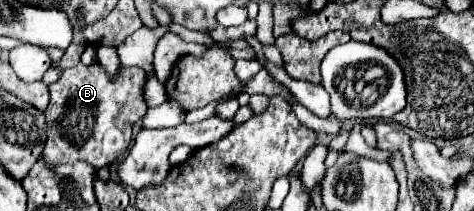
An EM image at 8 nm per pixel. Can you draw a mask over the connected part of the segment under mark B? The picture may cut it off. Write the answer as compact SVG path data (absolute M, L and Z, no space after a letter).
M78 63L66 69L62 77L50 85L50 103L46 109L48 139L44 147L44 163L56 167L72 161L86 161L92 167L106 167L122 159L128 145L132 123L146 113L146 103L140 93L144 85L144 71L138 67L122 67L116 81L110 81L100 63L84 67Z

